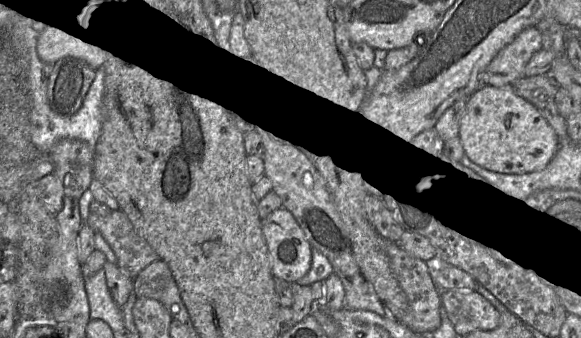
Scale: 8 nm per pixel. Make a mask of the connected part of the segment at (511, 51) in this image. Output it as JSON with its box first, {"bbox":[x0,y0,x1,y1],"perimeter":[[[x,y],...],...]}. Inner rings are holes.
{"bbox":[479,27,542,87],"perimeter":[[[537,27],[525,28],[480,71],[479,83],[495,87],[512,86],[524,76],[528,61],[541,48],[542,37]]]}

